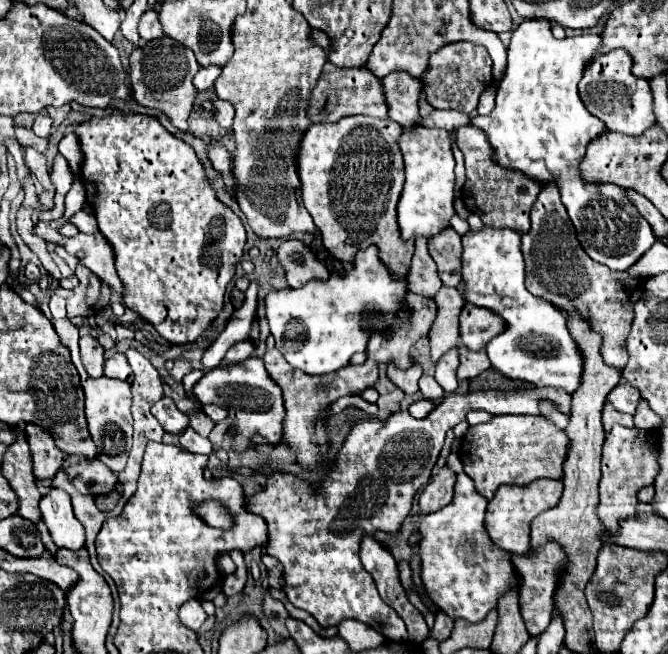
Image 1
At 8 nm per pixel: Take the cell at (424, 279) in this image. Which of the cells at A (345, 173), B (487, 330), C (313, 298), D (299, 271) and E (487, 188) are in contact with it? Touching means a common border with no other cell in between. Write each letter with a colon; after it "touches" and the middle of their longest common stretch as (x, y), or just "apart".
A: touches (412, 258)
B: apart
C: touches (407, 284)
D: apart
E: apart

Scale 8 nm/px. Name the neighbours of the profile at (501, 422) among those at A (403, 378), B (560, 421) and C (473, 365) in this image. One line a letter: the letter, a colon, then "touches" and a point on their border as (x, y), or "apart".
A: apart
B: touches (552, 422)
C: apart

